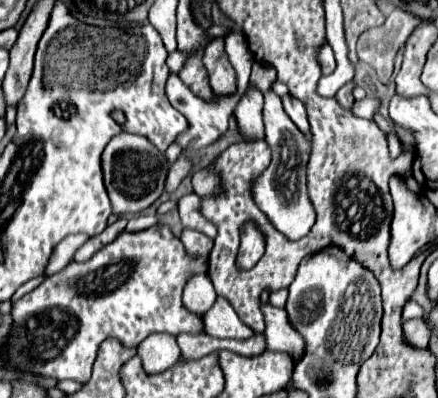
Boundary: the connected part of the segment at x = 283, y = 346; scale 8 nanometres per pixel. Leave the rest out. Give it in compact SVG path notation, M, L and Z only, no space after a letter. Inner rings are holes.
M260 303L260 311L266 319L266 331L264 331L266 349L288 353L298 361L304 353L304 341L290 327L290 323L286 319L286 311L278 309L278 307L272 307L270 303Z

